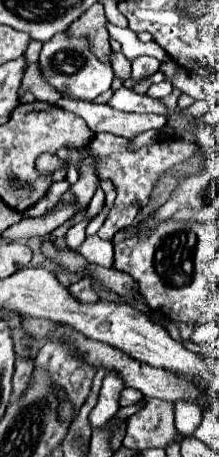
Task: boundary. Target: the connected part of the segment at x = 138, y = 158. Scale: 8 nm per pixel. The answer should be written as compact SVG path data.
M98 133L86 147L88 155L92 155L96 159L94 167L98 173L98 179L104 181L112 181L114 189L116 189L116 201L108 211L108 217L104 221L104 225L98 229L98 237L100 239L112 239L114 233L118 229L126 229L130 225L134 225L136 215L150 203L152 199L152 191L158 185L160 177L172 169L174 165L180 165L184 161L188 161L200 147L192 141L180 141L180 139L164 139L164 141L156 141L150 147L140 147L140 149L132 149L130 141L126 137L118 137L112 133Z

